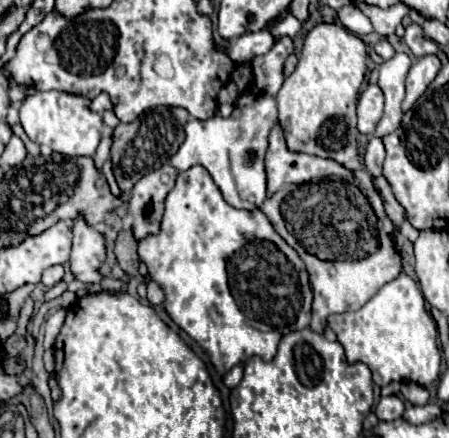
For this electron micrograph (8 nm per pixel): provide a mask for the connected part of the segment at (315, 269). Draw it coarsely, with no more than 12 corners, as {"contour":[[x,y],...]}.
{"contour":[[362,171],[356,187],[377,216],[376,253],[322,261],[286,237],[310,273],[312,331],[358,309],[402,271],[392,221]]}

